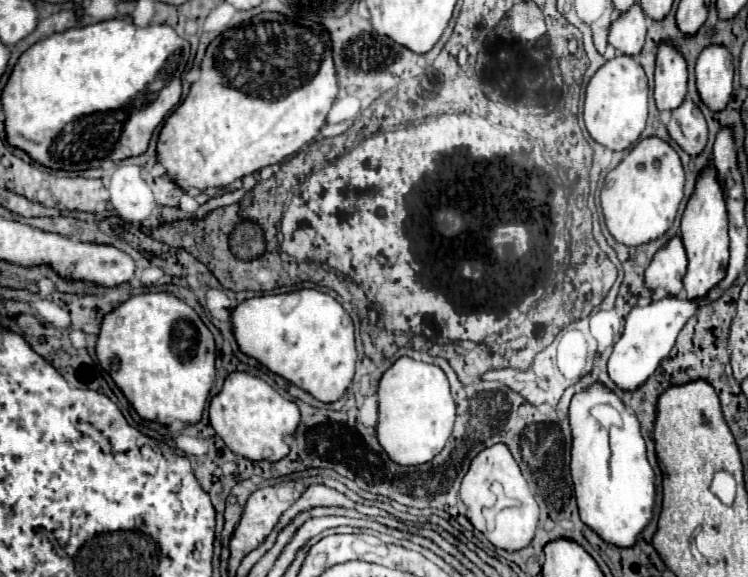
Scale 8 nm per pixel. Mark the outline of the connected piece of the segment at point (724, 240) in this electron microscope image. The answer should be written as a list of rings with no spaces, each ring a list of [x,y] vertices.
[[[706,168],[700,176],[700,180],[696,182],[696,190],[692,194],[692,198],[688,200],[688,206],[684,210],[682,216],[682,242],[688,254],[688,270],[684,276],[684,292],[688,300],[700,300],[706,298],[710,294],[710,290],[714,290],[724,278],[726,278],[726,266],[728,266],[728,214],[726,214],[726,206],[724,206],[724,194],[720,190],[720,184],[716,182],[716,174],[710,168]]]

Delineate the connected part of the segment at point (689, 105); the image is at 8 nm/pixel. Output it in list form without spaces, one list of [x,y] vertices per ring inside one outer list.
[[[684,100],[682,106],[672,112],[668,134],[690,156],[698,156],[706,148],[708,142],[706,120],[692,100]]]

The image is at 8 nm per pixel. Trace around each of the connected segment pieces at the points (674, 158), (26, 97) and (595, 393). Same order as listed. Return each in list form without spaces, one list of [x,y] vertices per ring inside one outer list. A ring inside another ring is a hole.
[[[646,138],[638,142],[626,158],[608,172],[600,192],[606,228],[614,240],[626,246],[640,246],[662,238],[678,214],[685,180],[680,156],[670,144],[660,138]]]
[[[114,18],[98,24],[90,24],[84,28],[70,28],[58,34],[52,34],[34,46],[30,46],[18,60],[18,64],[12,70],[12,76],[2,90],[2,108],[6,114],[6,134],[8,142],[24,152],[28,152],[36,162],[52,168],[52,170],[86,170],[94,162],[100,162],[102,158],[110,158],[112,162],[122,162],[132,156],[140,156],[148,150],[152,132],[156,126],[170,114],[170,110],[180,102],[182,98],[182,76],[186,72],[186,64],[190,60],[190,42],[176,34],[176,30],[168,24],[152,24],[152,26],[136,26],[130,20]]]
[[[592,384],[588,390],[576,394],[570,404],[572,426],[572,482],[582,522],[592,528],[606,544],[616,548],[632,548],[638,544],[640,534],[646,530],[654,516],[656,506],[656,474],[646,458],[646,442],[636,428],[636,462],[624,462],[624,478],[610,478],[610,444],[608,430],[604,430],[604,442],[596,440],[592,408],[596,404],[614,404],[616,410],[624,410],[622,402],[602,384]]]

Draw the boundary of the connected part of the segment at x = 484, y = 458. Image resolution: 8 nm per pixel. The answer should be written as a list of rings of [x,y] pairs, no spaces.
[[[504,444],[490,446],[472,460],[470,470],[462,480],[460,500],[466,506],[466,518],[470,524],[480,530],[496,548],[512,552],[526,548],[532,542],[540,510],[516,460]]]

